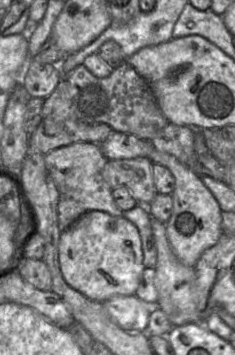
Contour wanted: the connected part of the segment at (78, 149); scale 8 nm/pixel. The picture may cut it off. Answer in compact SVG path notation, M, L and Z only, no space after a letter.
M76 142L49 152L44 159L47 171L59 192L57 211L61 232L89 211L104 211L113 216L123 215L112 196L112 188L102 177L102 169L108 159L104 156L100 144Z

